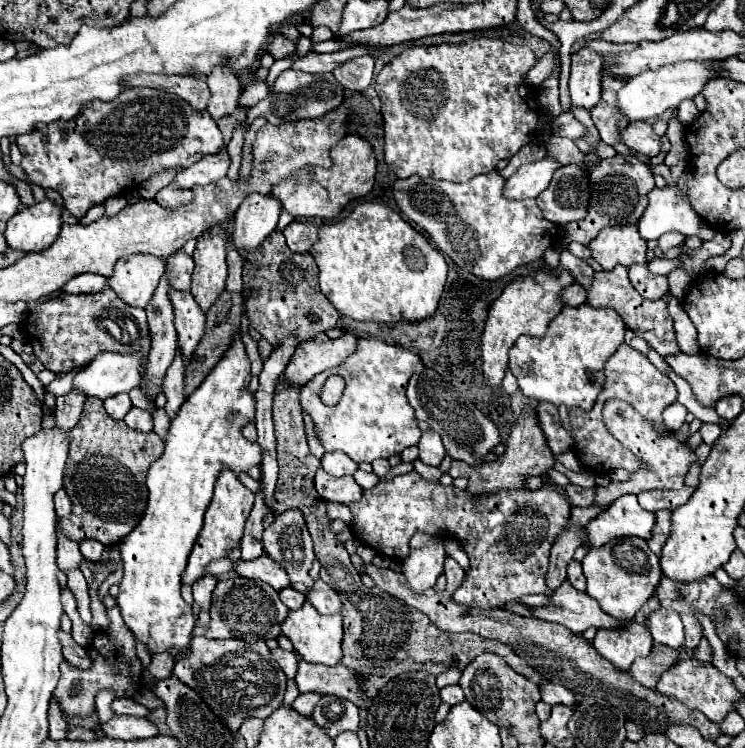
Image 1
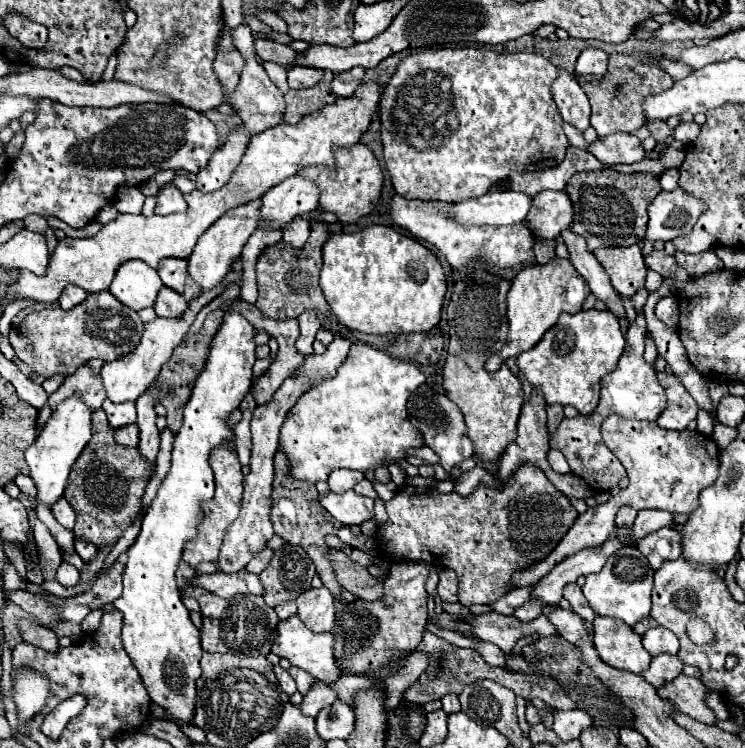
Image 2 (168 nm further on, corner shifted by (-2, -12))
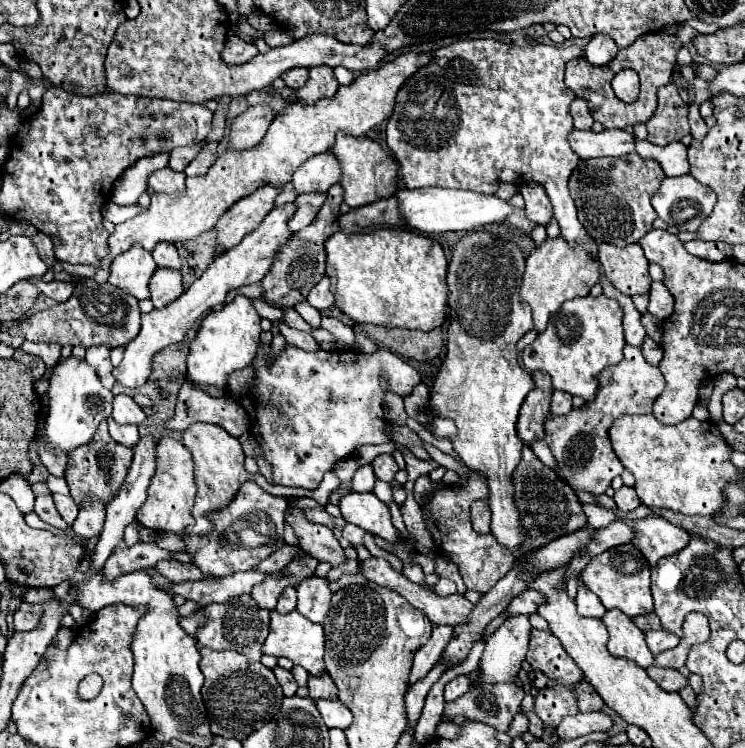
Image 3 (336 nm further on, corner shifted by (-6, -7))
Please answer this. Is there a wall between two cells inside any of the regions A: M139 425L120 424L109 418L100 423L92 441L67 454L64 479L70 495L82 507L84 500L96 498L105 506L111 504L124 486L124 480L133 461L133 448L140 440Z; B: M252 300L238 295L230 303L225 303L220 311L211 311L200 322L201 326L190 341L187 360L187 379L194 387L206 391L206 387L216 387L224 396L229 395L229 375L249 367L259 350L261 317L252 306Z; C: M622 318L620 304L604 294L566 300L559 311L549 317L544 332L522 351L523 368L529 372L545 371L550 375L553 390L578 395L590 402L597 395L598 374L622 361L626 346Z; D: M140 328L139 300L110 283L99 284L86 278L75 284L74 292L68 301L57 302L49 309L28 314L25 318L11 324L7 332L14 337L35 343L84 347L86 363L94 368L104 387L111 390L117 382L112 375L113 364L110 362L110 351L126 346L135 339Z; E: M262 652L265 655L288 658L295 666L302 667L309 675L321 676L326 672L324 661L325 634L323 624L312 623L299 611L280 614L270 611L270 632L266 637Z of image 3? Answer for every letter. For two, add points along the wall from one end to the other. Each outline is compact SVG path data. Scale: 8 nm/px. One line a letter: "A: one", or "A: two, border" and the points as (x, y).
A: two, border (107, 420), (108, 433), (117, 442), (132, 448)
B: one
C: one
D: two, border (84, 349), (88, 346), (105, 344), (110, 350)
E: one

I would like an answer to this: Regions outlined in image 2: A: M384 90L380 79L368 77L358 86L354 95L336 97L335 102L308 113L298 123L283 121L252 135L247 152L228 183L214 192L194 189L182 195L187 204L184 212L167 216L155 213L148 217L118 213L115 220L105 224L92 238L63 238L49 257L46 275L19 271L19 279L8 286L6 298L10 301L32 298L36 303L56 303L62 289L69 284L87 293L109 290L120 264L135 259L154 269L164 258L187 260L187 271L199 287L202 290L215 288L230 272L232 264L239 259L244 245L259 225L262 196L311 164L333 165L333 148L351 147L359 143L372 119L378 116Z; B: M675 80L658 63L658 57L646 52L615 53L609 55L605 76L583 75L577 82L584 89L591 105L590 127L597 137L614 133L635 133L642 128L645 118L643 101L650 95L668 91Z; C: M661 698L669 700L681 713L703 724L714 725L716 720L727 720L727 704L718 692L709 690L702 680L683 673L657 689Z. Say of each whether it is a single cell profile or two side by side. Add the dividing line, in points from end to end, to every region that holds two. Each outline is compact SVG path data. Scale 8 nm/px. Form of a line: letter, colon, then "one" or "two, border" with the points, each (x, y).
A: two, border (260, 199), (257, 197), (242, 205), (228, 209), (197, 240), (187, 259)
B: one
C: two, border (710, 690), (704, 697), (704, 702), (717, 719)

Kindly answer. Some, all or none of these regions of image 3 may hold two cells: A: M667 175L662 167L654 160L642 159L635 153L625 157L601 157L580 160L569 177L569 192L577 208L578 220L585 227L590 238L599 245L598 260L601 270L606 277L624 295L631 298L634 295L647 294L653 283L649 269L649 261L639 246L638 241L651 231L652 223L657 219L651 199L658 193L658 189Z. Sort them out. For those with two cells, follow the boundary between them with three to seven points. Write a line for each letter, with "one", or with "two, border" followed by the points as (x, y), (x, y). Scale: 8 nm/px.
A: two, border (637, 243), (632, 242), (620, 247), (607, 242), (602, 242), (599, 245)

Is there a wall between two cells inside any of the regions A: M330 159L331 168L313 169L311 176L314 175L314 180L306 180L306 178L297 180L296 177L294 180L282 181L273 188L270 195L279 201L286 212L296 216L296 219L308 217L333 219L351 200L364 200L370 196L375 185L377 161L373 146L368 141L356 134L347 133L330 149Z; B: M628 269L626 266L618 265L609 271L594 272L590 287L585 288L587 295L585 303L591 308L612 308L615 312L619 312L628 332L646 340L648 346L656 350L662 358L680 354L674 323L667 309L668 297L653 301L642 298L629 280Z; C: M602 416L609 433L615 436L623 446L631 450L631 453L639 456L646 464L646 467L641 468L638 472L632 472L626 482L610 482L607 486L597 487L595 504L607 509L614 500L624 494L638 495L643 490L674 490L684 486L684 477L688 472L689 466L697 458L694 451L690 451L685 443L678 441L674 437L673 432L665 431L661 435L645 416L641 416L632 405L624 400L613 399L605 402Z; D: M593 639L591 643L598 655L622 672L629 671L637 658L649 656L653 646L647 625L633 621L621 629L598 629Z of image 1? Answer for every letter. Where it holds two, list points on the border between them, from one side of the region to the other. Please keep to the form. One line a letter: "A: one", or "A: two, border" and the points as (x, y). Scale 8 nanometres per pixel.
A: one
B: one
C: one
D: one

